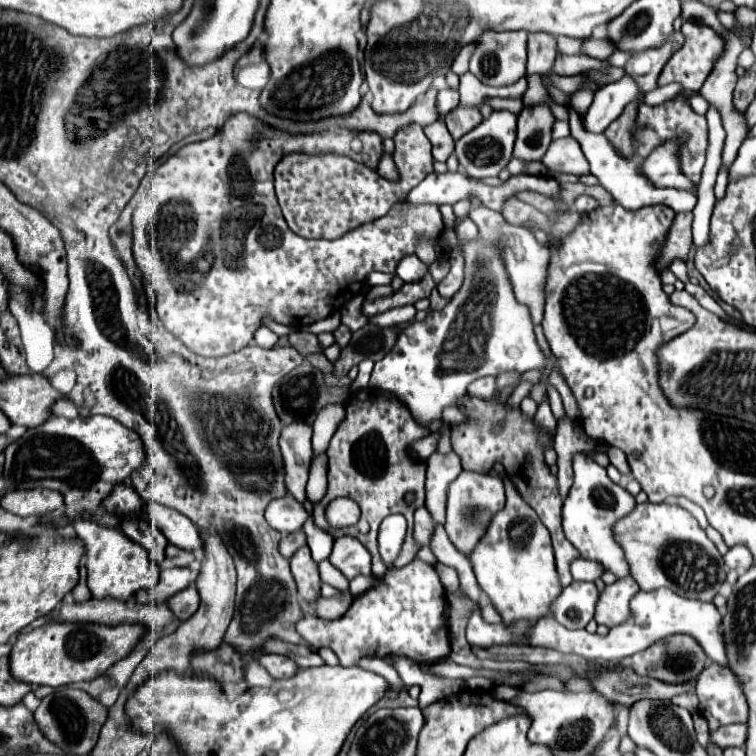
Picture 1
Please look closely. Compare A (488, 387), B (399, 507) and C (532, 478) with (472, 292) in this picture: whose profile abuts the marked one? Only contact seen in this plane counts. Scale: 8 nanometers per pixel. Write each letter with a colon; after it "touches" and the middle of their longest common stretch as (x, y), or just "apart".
A: touches (477, 379)
B: touches (404, 405)
C: touches (462, 399)

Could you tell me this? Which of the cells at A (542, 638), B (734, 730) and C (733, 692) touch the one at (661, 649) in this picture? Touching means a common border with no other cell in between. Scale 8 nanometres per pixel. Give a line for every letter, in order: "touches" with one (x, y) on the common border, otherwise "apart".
A: touches (672, 635)
B: apart
C: touches (700, 672)

